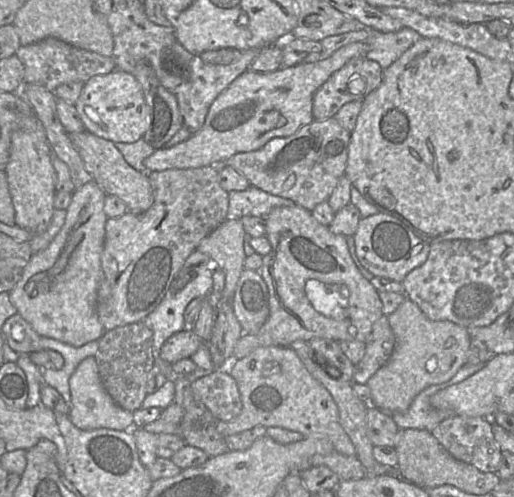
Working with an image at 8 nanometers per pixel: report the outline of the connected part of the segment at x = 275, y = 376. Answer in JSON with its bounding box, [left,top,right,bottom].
[217,347,356,456]

